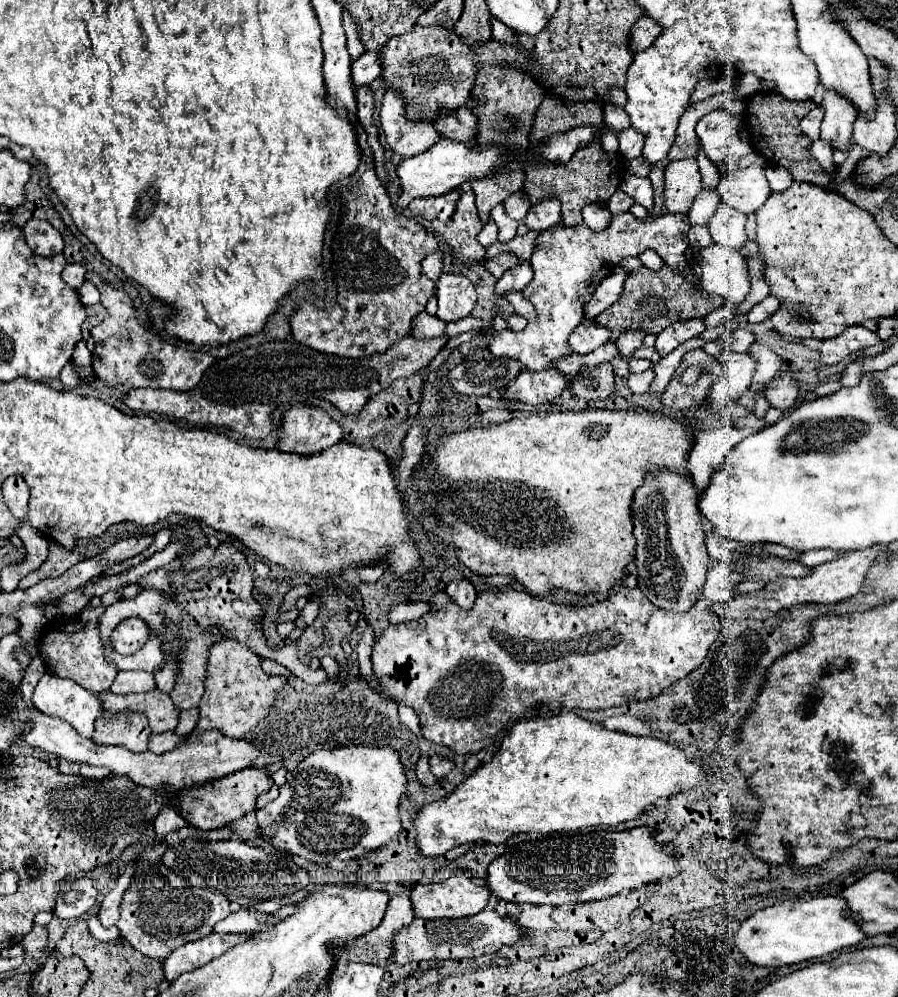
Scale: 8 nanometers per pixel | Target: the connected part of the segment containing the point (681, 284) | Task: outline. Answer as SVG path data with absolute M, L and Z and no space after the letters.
M666 265L662 271L640 267L638 271L628 275L622 297L614 305L610 305L604 313L600 313L596 317L596 323L612 331L610 341L614 343L624 331L644 331L650 335L658 335L662 329L678 321L704 319L710 311L714 311L720 305L722 305L720 297L704 293L704 291L692 291L680 273L672 271Z

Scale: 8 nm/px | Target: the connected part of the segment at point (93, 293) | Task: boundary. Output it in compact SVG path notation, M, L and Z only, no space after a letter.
M86 281L86 283L78 289L78 293L80 293L80 299L86 301L86 305L92 305L94 299L100 299L100 293L98 293L98 289L96 289L96 285L94 285L92 281Z

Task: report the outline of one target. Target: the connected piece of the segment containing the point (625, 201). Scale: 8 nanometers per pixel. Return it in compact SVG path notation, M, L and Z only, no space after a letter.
M616 191L610 201L608 201L608 209L612 215L618 215L618 213L626 213L630 211L630 207L634 205L634 199L630 199L624 191Z

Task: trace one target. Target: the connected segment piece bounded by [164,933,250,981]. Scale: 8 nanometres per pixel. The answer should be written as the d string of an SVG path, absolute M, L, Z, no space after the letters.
M208 935L194 943L186 943L180 949L172 951L164 961L164 973L168 981L174 981L184 971L192 971L208 961L224 955L230 947L248 941L250 935Z

